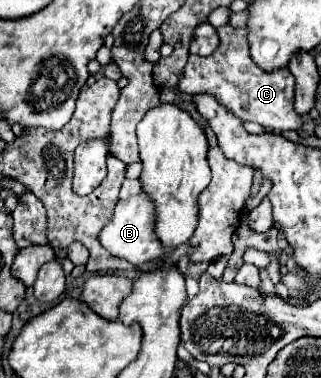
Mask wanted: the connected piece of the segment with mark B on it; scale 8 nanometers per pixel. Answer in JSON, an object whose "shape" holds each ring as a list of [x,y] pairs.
{"shape":[[[139,192],[137,196],[131,196],[129,200],[121,200],[115,208],[113,220],[99,234],[103,248],[107,248],[117,258],[129,260],[135,266],[147,260],[165,256],[165,248],[163,244],[159,244],[159,238],[155,236],[155,208],[153,206],[155,206],[153,200],[147,198],[145,192]]]}

